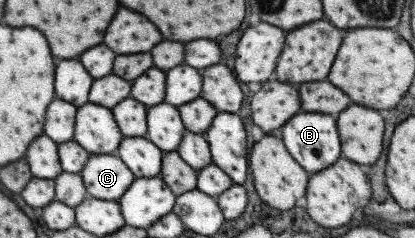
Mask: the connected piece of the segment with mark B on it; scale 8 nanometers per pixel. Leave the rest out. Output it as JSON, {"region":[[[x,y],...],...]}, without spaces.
{"region":[[[304,112],[304,114],[294,114],[282,128],[280,136],[284,148],[288,154],[300,164],[306,172],[318,172],[326,166],[330,166],[338,156],[340,156],[340,142],[334,126],[334,118],[328,114],[314,114],[314,112]]]}

